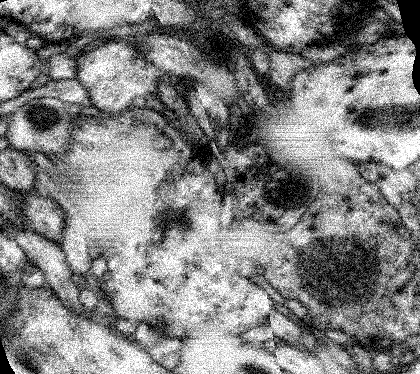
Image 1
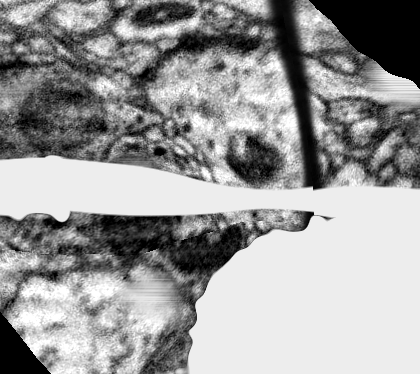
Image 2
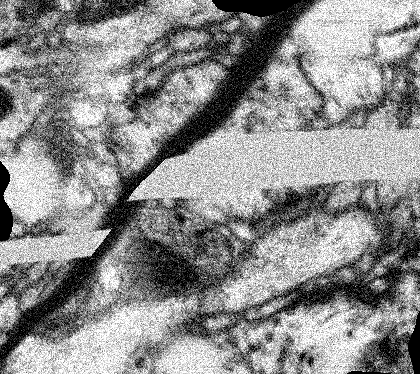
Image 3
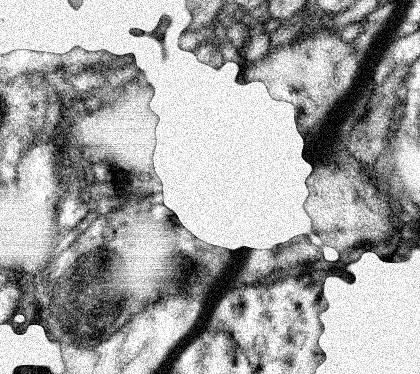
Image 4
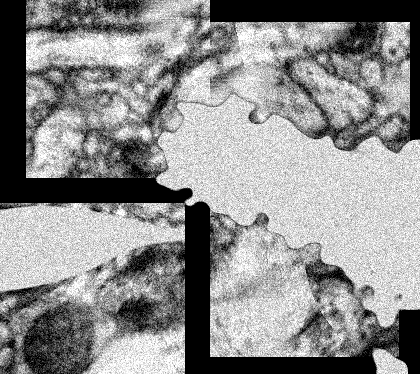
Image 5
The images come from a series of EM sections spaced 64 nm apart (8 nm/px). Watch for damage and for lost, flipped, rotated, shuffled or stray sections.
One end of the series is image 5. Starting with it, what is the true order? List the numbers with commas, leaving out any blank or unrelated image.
5, 4, 3, 2, 1

